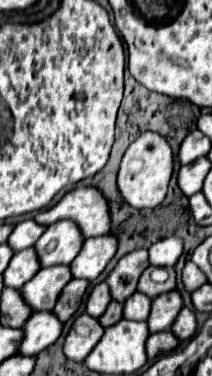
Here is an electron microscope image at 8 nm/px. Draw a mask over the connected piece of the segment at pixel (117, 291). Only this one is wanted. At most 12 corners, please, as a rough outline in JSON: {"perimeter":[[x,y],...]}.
{"perimeter":[[147,249],[123,255],[105,279],[111,299],[123,303],[149,267]]}

